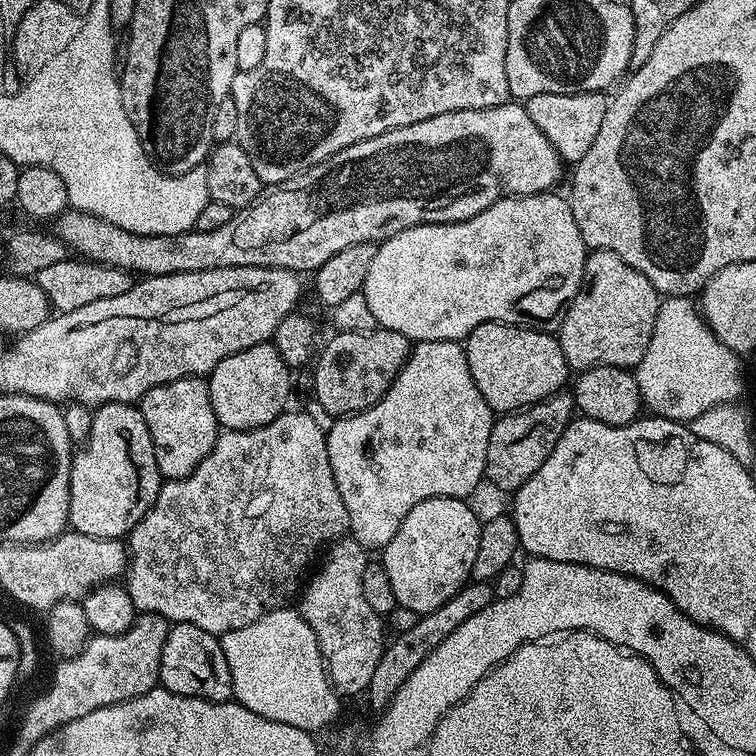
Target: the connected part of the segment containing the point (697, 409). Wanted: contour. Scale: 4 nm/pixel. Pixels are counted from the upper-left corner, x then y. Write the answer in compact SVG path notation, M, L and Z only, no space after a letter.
M689 297L661 299L650 346L646 346L642 362L634 369L643 407L653 416L691 422L714 406L739 401L744 388L740 360L712 333L699 307Z

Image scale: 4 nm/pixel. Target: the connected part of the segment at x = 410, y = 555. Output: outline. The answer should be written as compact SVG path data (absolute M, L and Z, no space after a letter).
M430 498L418 502L402 518L398 534L382 550L382 563L397 605L421 614L438 610L442 602L450 602L469 583L474 558L478 555L482 520L468 503L467 499Z

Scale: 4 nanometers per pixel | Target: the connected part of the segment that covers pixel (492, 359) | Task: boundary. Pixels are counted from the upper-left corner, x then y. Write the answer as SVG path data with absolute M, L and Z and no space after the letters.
M486 322L467 336L464 353L474 386L482 390L482 398L496 414L519 412L557 395L570 375L559 339L548 330Z

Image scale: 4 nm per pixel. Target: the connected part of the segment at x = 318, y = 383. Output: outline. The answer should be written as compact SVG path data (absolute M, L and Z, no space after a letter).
M377 326L370 334L354 334L353 332L336 332L333 340L328 345L319 349L314 360L316 377L312 384L316 387L314 398L323 406L333 418L350 416L353 412L365 412L370 406L374 406L390 390L394 378L402 370L402 366L408 360L410 341L402 334L394 330L386 330Z

